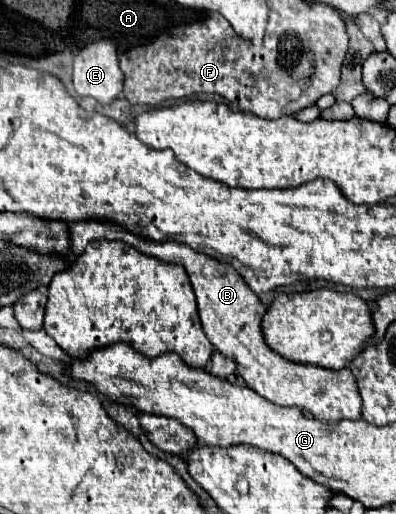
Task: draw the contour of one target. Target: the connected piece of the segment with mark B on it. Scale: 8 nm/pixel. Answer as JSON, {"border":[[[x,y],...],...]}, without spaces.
{"border":[[[79,221],[79,223],[67,223],[71,229],[71,251],[75,255],[81,255],[85,245],[93,239],[121,239],[135,249],[143,251],[145,255],[153,255],[161,261],[179,263],[189,273],[197,305],[199,305],[199,317],[203,323],[203,331],[209,337],[209,341],[215,345],[217,351],[221,351],[225,357],[235,359],[237,373],[245,379],[245,383],[255,389],[265,399],[277,403],[277,405],[299,405],[303,411],[311,411],[315,419],[333,423],[337,419],[361,419],[361,395],[357,389],[357,383],[353,379],[353,373],[345,367],[339,371],[333,369],[321,369],[311,365],[293,363],[277,353],[271,351],[265,343],[265,335],[261,329],[261,319],[265,315],[265,307],[259,301],[259,297],[249,291],[249,285],[229,267],[227,263],[221,263],[217,259],[205,257],[181,243],[153,243],[145,241],[141,237],[131,235],[129,231],[115,227],[115,223],[101,223],[101,221]]]}

